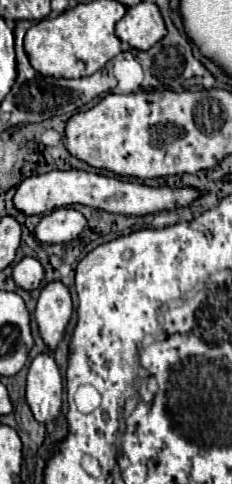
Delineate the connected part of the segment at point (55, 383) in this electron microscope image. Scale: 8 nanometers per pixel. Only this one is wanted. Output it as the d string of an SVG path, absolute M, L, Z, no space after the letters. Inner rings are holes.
M40 353L28 369L26 401L38 423L54 423L62 409L62 375L52 355Z

